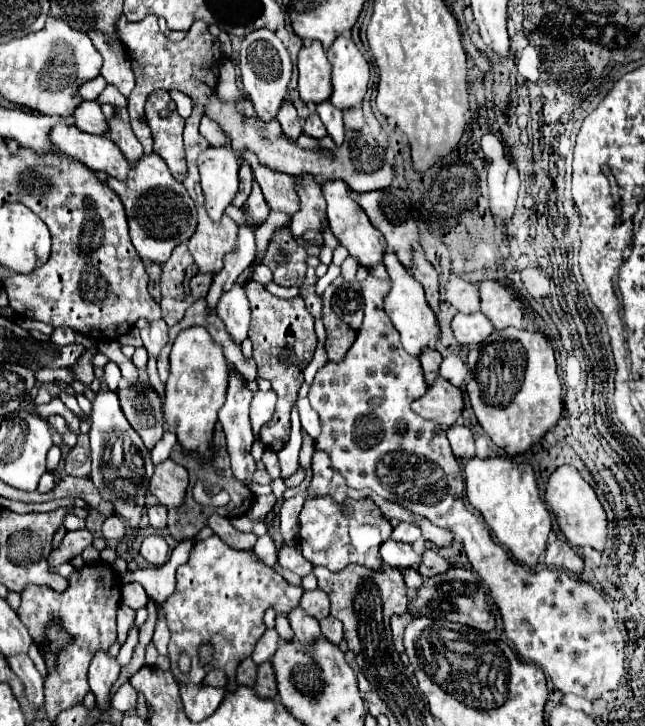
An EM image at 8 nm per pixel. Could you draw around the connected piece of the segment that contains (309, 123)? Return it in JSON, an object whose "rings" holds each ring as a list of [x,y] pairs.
{"rings":[[[312,113],[312,115],[306,119],[306,123],[304,123],[304,133],[310,135],[310,137],[314,137],[314,139],[320,139],[320,137],[326,135],[326,129],[324,129],[324,125],[322,125],[322,121],[320,121],[320,117],[318,117],[316,113]]]}

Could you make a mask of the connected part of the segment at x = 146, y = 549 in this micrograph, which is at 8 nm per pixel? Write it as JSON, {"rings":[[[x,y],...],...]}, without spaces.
{"rings":[[[150,535],[144,539],[140,547],[140,555],[150,563],[150,565],[164,565],[168,559],[168,545],[160,535]]]}

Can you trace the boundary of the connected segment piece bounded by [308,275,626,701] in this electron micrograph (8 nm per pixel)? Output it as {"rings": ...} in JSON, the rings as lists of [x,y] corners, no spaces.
{"rings":[[[370,275],[366,277],[366,281],[364,281],[364,285],[362,285],[362,299],[364,299],[364,305],[366,305],[366,307],[364,307],[362,327],[360,327],[360,331],[356,333],[354,345],[348,349],[348,353],[344,355],[342,361],[338,361],[338,363],[328,361],[324,367],[320,367],[318,373],[316,373],[316,377],[314,377],[314,381],[312,381],[312,385],[310,385],[308,399],[310,399],[312,407],[314,407],[314,411],[320,415],[320,423],[322,423],[322,431],[320,431],[320,435],[318,435],[318,439],[316,439],[316,449],[320,449],[320,451],[324,451],[324,453],[330,455],[332,467],[346,479],[348,487],[352,487],[352,489],[372,489],[372,491],[378,493],[380,497],[384,497],[384,499],[388,499],[388,501],[392,501],[392,503],[398,503],[398,505],[410,509],[410,511],[416,513],[416,515],[422,515],[422,517],[430,519],[434,525],[444,527],[444,529],[450,529],[450,531],[456,535],[456,539],[464,545],[464,549],[466,549],[466,553],[468,553],[468,559],[470,559],[470,563],[472,563],[474,573],[476,573],[476,575],[480,577],[480,581],[488,587],[490,601],[492,601],[494,607],[498,609],[498,615],[502,617],[502,623],[504,623],[506,637],[514,643],[514,649],[518,651],[520,659],[524,659],[526,663],[536,663],[538,667],[542,667],[542,671],[550,677],[554,689],[558,689],[558,691],[562,691],[562,693],[574,693],[574,695],[578,695],[578,697],[584,697],[584,699],[588,699],[588,701],[594,701],[594,699],[600,697],[604,691],[616,689],[616,687],[620,685],[620,681],[624,679],[624,675],[626,675],[624,639],[622,639],[622,633],[620,633],[620,629],[618,629],[618,623],[616,623],[616,617],[614,617],[612,607],[608,605],[608,601],[604,599],[604,595],[602,595],[600,591],[596,591],[590,583],[580,581],[580,579],[572,579],[572,577],[570,577],[566,571],[562,571],[562,569],[540,569],[540,571],[534,571],[534,569],[528,569],[526,565],[522,565],[522,563],[510,559],[508,553],[492,539],[492,533],[490,533],[488,525],[484,525],[484,521],[482,521],[476,513],[470,513],[470,511],[468,511],[468,507],[466,507],[466,503],[464,503],[464,473],[462,473],[460,461],[458,461],[458,459],[454,457],[454,453],[450,451],[450,443],[448,443],[446,433],[444,433],[436,423],[426,421],[426,419],[420,419],[420,415],[416,415],[416,413],[410,409],[412,401],[418,399],[418,397],[422,397],[422,395],[426,393],[428,385],[424,383],[424,373],[422,373],[420,361],[418,361],[416,357],[408,357],[408,353],[404,353],[404,347],[400,345],[400,335],[396,333],[396,329],[394,329],[390,317],[388,317],[386,311],[384,311],[384,297],[388,295],[388,291],[390,291],[390,283],[388,283],[388,281],[380,281],[378,277],[370,277]]]}

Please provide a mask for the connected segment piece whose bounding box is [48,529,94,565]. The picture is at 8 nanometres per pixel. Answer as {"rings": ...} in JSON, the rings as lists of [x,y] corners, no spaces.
{"rings":[[[78,529],[78,531],[68,531],[62,545],[48,557],[50,565],[60,565],[60,563],[68,563],[68,559],[72,559],[74,555],[80,555],[88,545],[92,545],[92,533],[86,529]]]}

